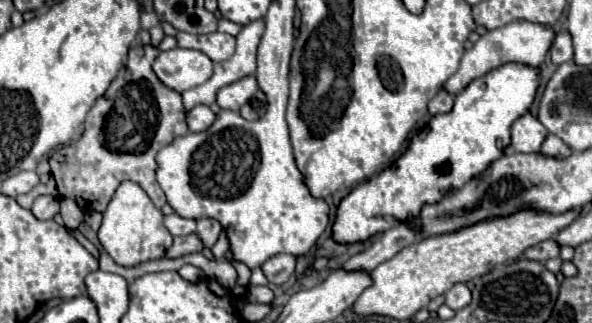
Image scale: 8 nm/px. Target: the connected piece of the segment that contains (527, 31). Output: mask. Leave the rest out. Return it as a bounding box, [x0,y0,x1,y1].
[442,22,554,96]

